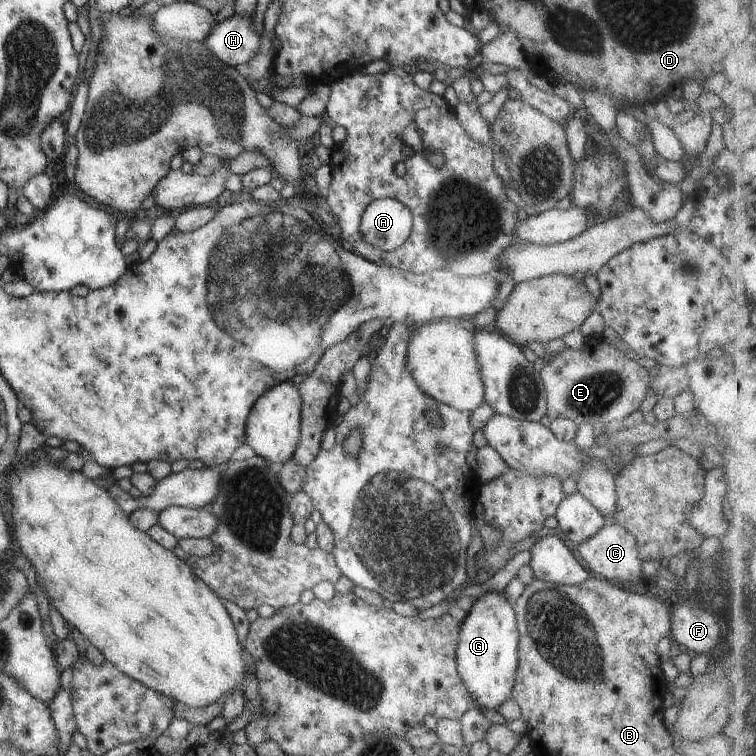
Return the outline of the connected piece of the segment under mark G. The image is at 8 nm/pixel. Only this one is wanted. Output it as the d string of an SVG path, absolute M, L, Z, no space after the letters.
M502 591L477 597L463 618L456 646L456 669L477 708L496 710L509 698L518 663L518 632L512 605Z

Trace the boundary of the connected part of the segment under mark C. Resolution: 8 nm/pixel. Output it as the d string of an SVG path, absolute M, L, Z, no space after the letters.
M609 522L603 525L595 534L592 534L588 539L585 539L577 546L581 560L585 562L585 566L599 574L603 579L610 582L618 583L625 580L633 580L642 578L640 554L636 545L635 537L627 532L617 522Z

